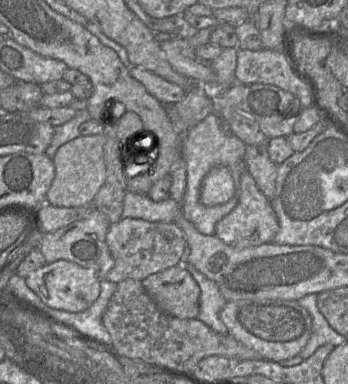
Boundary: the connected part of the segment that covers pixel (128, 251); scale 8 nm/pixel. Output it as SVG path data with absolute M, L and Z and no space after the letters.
M125 218L109 225L106 243L115 263L105 278L119 283L126 279L143 281L152 274L180 265L186 237L175 222Z

